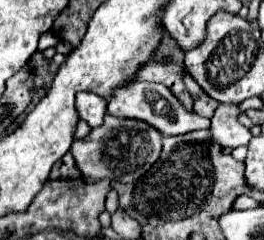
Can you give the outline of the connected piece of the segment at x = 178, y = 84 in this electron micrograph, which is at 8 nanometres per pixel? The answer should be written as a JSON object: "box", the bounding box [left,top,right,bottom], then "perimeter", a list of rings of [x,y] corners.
{"box":[135,63,193,109],"perimeter":[[[147,63],[147,65],[141,65],[141,69],[135,73],[135,79],[165,85],[185,105],[185,109],[193,109],[193,101],[181,81],[181,69],[177,65],[173,65],[173,63]]]}

